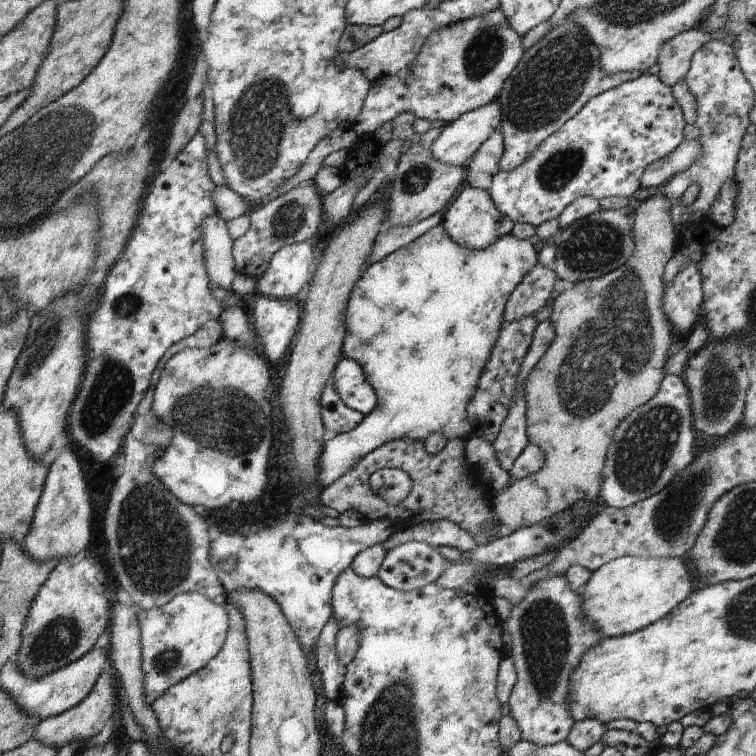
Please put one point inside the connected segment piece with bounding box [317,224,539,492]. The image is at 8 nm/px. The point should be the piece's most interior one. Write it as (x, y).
(422, 323)

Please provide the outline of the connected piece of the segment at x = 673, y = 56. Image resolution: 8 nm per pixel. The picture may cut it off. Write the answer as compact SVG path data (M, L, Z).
M700 28L678 34L669 39L658 52L657 64L660 67L659 78L666 87L675 88L689 72L692 56L706 42L719 39L730 45L733 37L723 30L706 33Z

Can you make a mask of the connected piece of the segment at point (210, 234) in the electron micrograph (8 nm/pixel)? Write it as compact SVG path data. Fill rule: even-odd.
M213 215L202 222L203 242L205 245L205 264L210 281L216 282L219 288L231 290L237 271L233 260L233 241L227 232L227 222Z

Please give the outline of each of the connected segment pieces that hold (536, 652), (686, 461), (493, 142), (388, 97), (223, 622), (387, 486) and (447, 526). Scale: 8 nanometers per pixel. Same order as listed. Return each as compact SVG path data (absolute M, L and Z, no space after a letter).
M549 573L540 581L535 581L525 598L511 608L510 617L502 622L503 630L511 637L511 660L517 673L517 682L512 688L509 716L516 720L522 736L521 741L536 745L554 745L566 741L575 721L569 710L567 695L572 672L580 660L591 649L599 646L605 638L595 628L595 623L583 613L583 598L580 590L569 589L569 581L564 573Z
M667 373L661 381L658 393L649 402L646 402L644 405L638 406L636 409L632 410L632 412L630 412L630 414L620 422L620 425L616 428L616 431L612 436L612 441L610 442L605 455L604 469L601 473L602 481L600 496L602 496L608 507L623 510L633 506L640 500L648 499L650 496L659 494L682 470L684 470L684 468L686 468L686 466L689 466L695 460L695 457L692 456L692 448L694 448L693 442L694 438L696 438L694 434L696 434L696 432L694 432L693 428L693 415L688 388L679 376Z
M498 128L476 152L475 156L465 166L465 178L467 184L474 180L478 172L486 172L494 177L498 172L498 162L502 157L503 137L500 128Z
M500 8L480 17L441 27L437 32L429 35L423 45L423 50L420 50L413 63L411 69L413 76L406 83L388 75L381 78L378 84L372 84L363 103L362 111L356 118L353 130L358 136L373 135L380 126L392 121L401 113L413 113L417 118L430 121L439 120L448 124L455 122L468 112L497 101L506 78L511 76L514 68L522 59L524 51L521 48L521 38L509 26Z
M186 592L172 598L158 609L146 609L137 617L141 629L142 667L145 696L154 691L162 695L169 687L205 668L220 652L229 630L229 613L224 605L215 604L204 594Z
M379 469L369 479L372 491L387 504L398 505L411 494L412 480L399 469Z
M425 521L394 533L381 546L392 550L407 542L427 543L432 547L452 547L460 552L469 552L478 545L473 536L451 521Z

